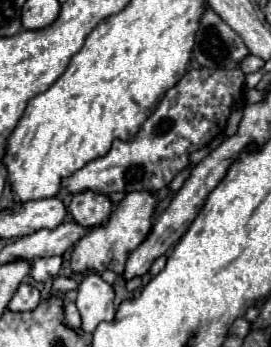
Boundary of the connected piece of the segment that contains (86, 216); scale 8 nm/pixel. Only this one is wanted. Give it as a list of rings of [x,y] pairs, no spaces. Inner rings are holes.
[[[75,194],[69,204],[71,220],[83,228],[95,228],[103,224],[113,210],[113,204],[103,194]]]

